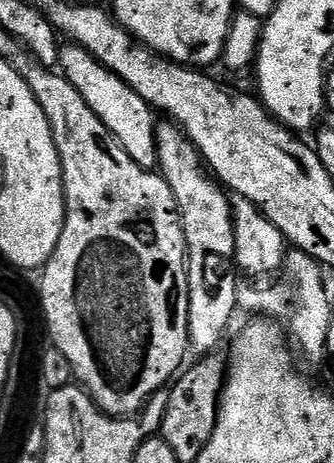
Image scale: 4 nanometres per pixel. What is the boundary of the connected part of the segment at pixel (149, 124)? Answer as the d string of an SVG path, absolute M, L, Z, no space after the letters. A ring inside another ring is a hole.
M72 43L62 44L59 54L59 72L68 79L71 87L83 95L83 103L99 115L103 127L111 131L113 138L120 143L123 151L139 163L139 167L153 171L158 168L157 164L157 126L154 110L150 109L145 100L119 75L115 75L103 63L99 63L83 47Z

